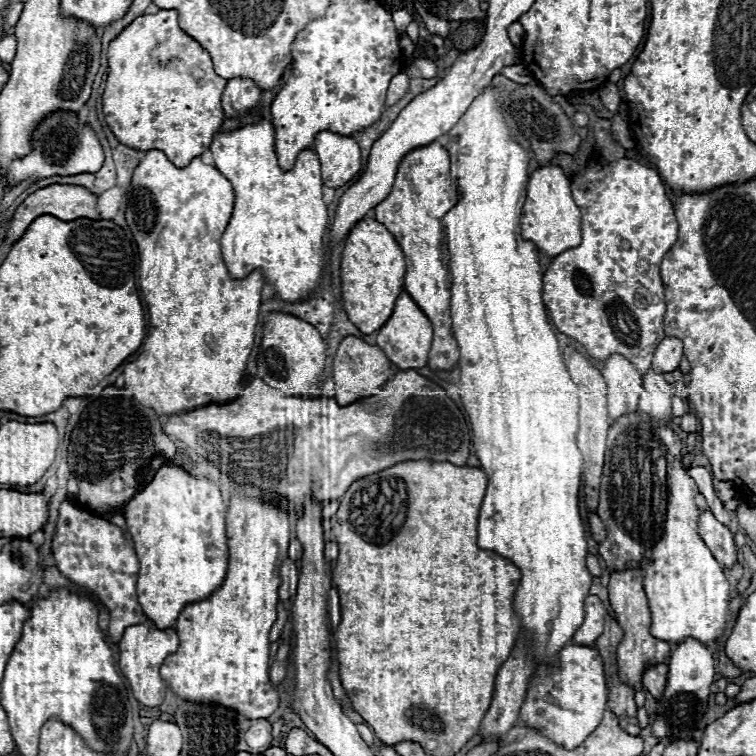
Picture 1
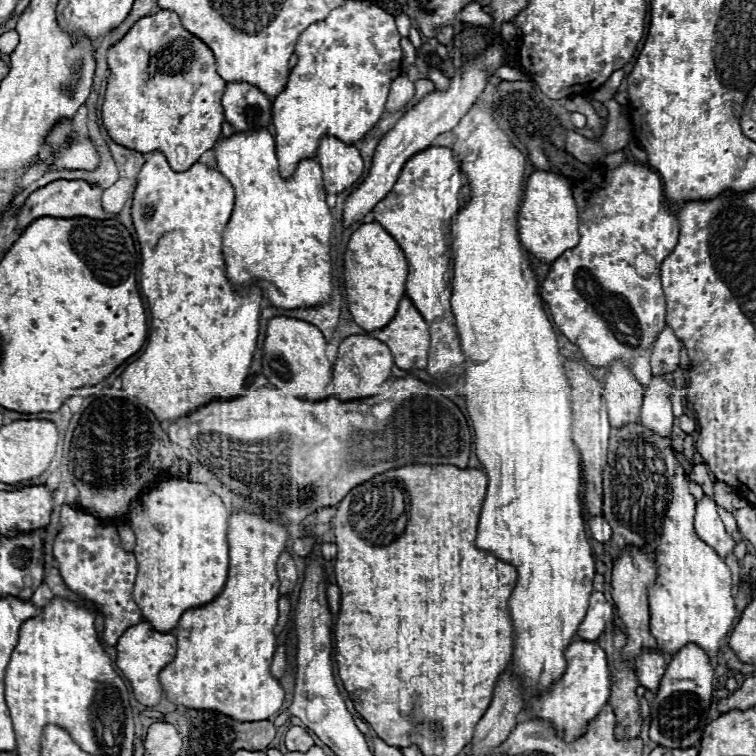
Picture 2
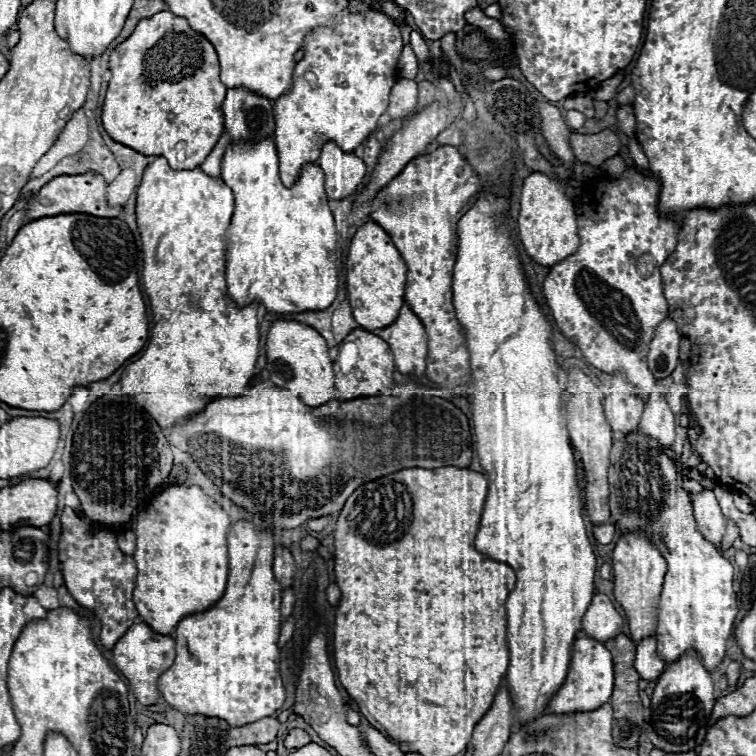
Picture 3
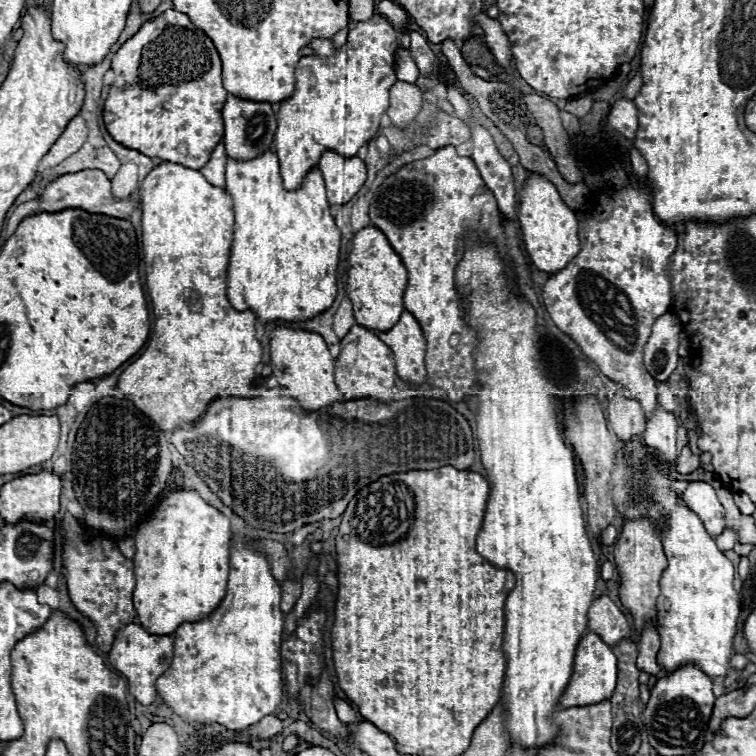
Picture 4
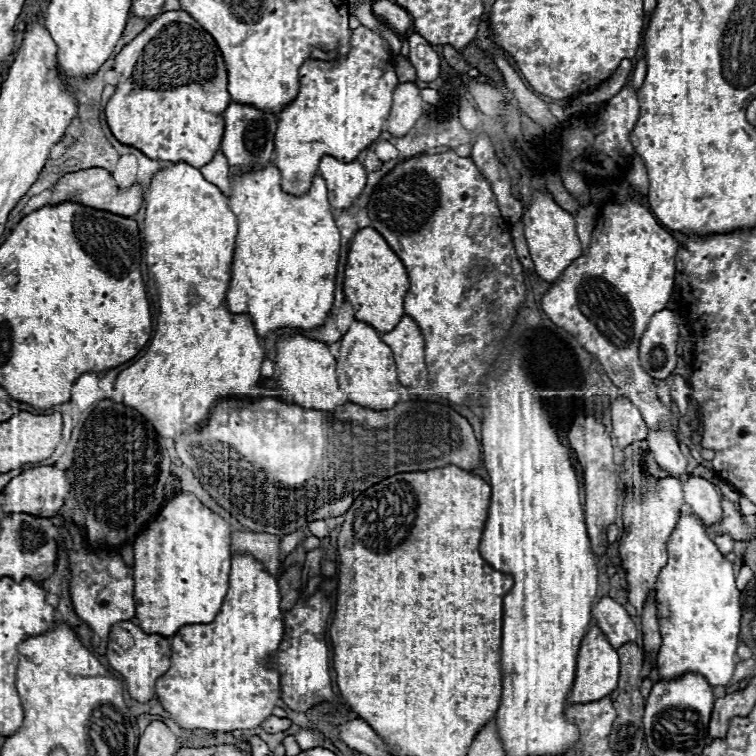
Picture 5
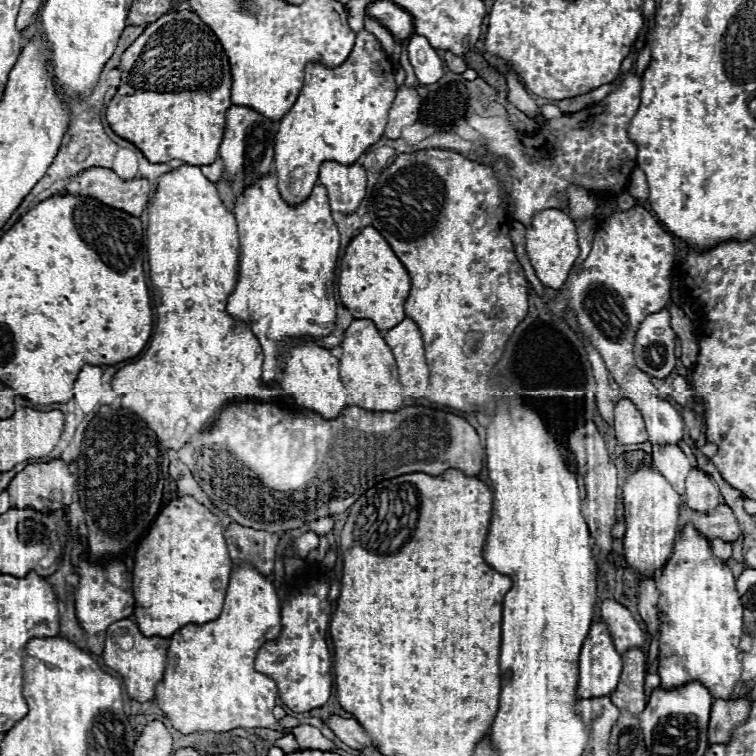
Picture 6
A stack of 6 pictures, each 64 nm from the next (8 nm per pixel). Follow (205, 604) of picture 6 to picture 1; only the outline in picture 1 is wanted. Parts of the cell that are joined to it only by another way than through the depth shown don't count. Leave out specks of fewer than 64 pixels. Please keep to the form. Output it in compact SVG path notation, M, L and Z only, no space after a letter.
M162 466L154 480L146 484L126 506L124 520L132 534L134 549L140 560L138 576L138 602L144 614L158 626L174 626L184 606L208 598L224 580L228 568L228 544L226 544L226 504L222 494L210 478L192 476L180 466Z

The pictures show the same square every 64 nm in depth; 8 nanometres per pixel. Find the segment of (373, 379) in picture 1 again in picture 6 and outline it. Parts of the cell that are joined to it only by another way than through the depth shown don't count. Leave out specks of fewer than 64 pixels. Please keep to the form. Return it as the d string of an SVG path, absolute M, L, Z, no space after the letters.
M354 320L346 330L340 346L342 357L339 370L342 382L348 390L347 406L360 406L376 412L396 412L404 406L394 356L384 338L380 336L378 328L370 320Z

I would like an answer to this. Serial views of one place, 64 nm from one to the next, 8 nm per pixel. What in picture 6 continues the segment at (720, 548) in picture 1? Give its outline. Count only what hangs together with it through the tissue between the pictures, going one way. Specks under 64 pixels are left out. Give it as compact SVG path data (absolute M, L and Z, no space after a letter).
M692 468L688 478L686 478L686 492L684 492L684 502L696 510L710 514L720 506L720 492L718 486L708 478L706 472Z

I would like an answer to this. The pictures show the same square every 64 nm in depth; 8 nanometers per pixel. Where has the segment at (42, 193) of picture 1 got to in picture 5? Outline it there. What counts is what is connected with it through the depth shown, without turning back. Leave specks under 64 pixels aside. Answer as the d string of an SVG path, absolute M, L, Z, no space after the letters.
M88 168L88 170L78 170L78 172L62 176L52 186L52 196L50 196L48 204L56 206L62 202L76 202L76 204L82 204L82 206L88 206L94 210L106 210L106 212L114 212L118 216L130 216L132 218L142 206L142 192L144 192L144 186L138 186L138 184L134 184L134 188L128 188L126 192L118 192L114 178L106 170Z

